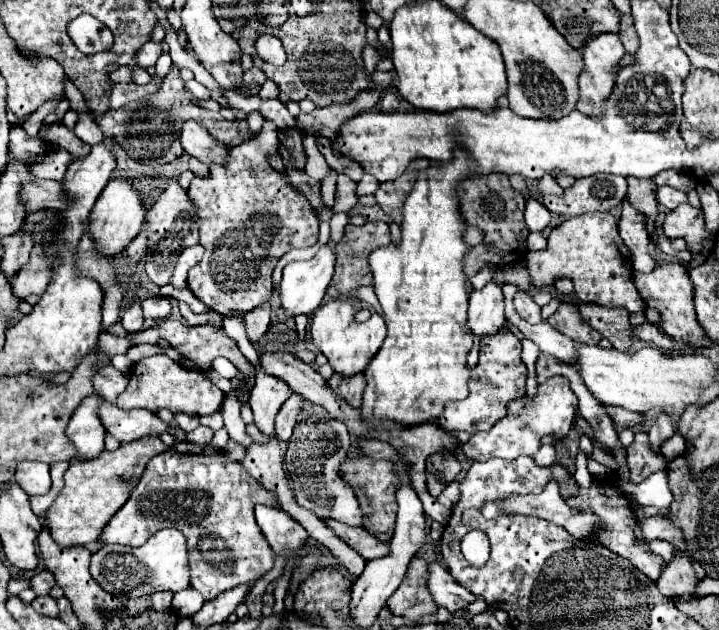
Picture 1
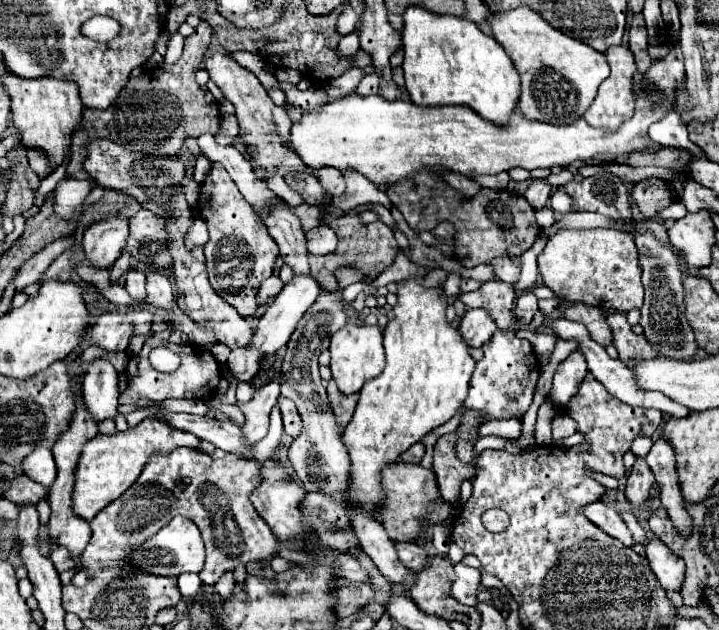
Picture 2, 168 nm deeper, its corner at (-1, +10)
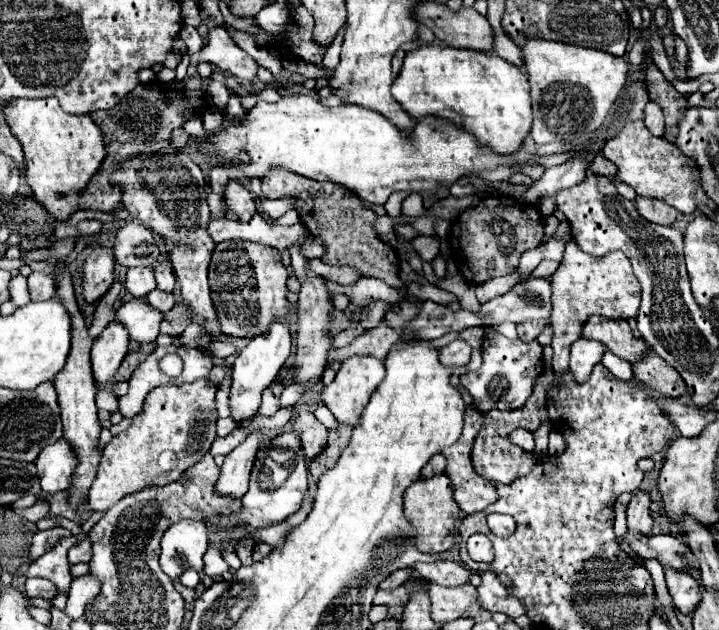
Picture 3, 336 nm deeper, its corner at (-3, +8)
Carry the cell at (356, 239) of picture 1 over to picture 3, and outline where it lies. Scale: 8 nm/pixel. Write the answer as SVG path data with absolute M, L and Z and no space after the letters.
M273 168L267 172L267 176L261 180L261 188L265 192L267 198L271 200L277 200L277 198L293 198L295 204L293 208L299 212L299 220L301 224L307 226L307 230L321 238L323 244L325 244L325 252L321 256L321 260L329 266L351 266L355 268L361 276L369 276L369 278L379 278L383 280L387 286L393 286L393 288L405 288L405 284L401 282L399 278L399 258L395 256L395 252L391 250L391 246L383 244L379 240L379 236L375 234L373 230L373 224L377 220L377 214L367 208L363 204L363 200L359 200L353 192L343 192L347 188L343 188L341 184L335 184L335 182L315 182L315 180L307 180L299 174L293 174L293 172L287 172L287 170L281 170L281 168Z

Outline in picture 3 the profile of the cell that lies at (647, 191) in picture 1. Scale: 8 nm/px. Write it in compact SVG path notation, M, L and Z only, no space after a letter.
M637 196L635 198L635 206L637 206L637 212L645 220L649 220L653 224L661 224L661 226L671 226L677 220L677 216L679 216L679 212L673 206L665 204L663 200L653 200L653 198Z

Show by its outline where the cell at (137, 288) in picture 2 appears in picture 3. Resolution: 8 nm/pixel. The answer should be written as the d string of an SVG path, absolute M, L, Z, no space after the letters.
M153 266L147 268L131 268L127 270L127 280L125 288L135 296L135 298L145 298L151 290L155 290L155 272Z

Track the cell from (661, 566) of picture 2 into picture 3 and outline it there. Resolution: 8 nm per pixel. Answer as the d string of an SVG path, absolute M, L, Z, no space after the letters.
M665 568L665 578L677 610L681 614L695 612L695 604L699 604L699 592L701 592L699 582L691 574L675 572L671 568Z

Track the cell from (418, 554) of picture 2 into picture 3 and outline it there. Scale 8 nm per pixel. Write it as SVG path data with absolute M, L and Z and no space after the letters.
M437 560L437 562L429 562L429 564L415 564L415 570L419 572L419 576L423 580L429 582L437 582L443 586L459 586L459 584L467 584L471 572L459 564L459 562L451 562L451 560Z

